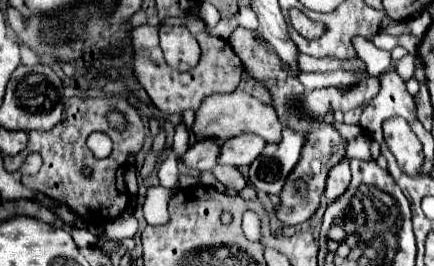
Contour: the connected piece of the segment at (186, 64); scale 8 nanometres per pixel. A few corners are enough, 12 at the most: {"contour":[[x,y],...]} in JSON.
{"contour":[[159,25],[169,67],[189,71],[199,43],[185,25]]}

